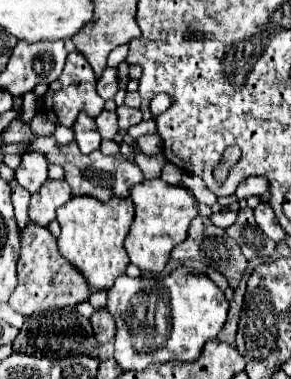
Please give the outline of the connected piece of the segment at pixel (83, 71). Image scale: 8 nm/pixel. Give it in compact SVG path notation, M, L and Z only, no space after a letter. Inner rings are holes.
M77 50L69 52L61 78L59 78L57 82L51 82L49 88L47 88L47 92L45 92L43 98L41 98L41 108L43 108L43 112L45 112L57 126L67 126L67 128L73 126L73 122L77 120L77 116L79 116L81 112L87 112L87 116L97 118L99 112L103 110L103 104L105 104L105 100L103 100L103 98L97 94L97 90L95 90L95 74L93 74L89 62L85 60L85 56L81 56Z

